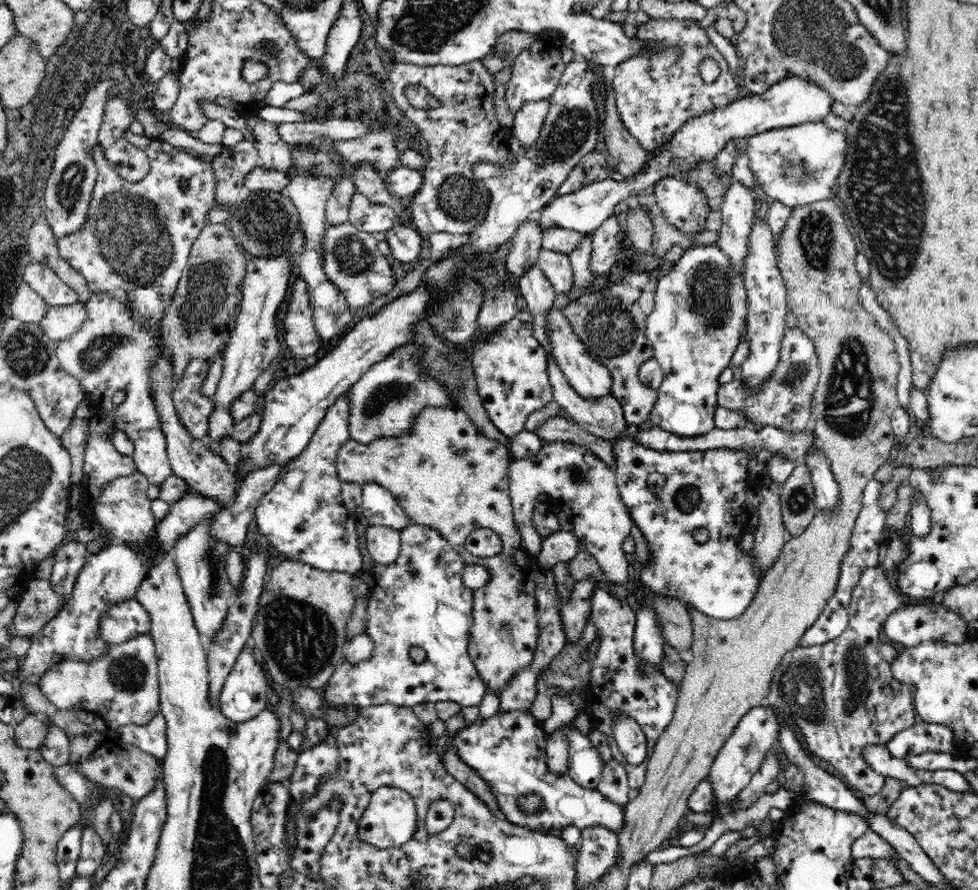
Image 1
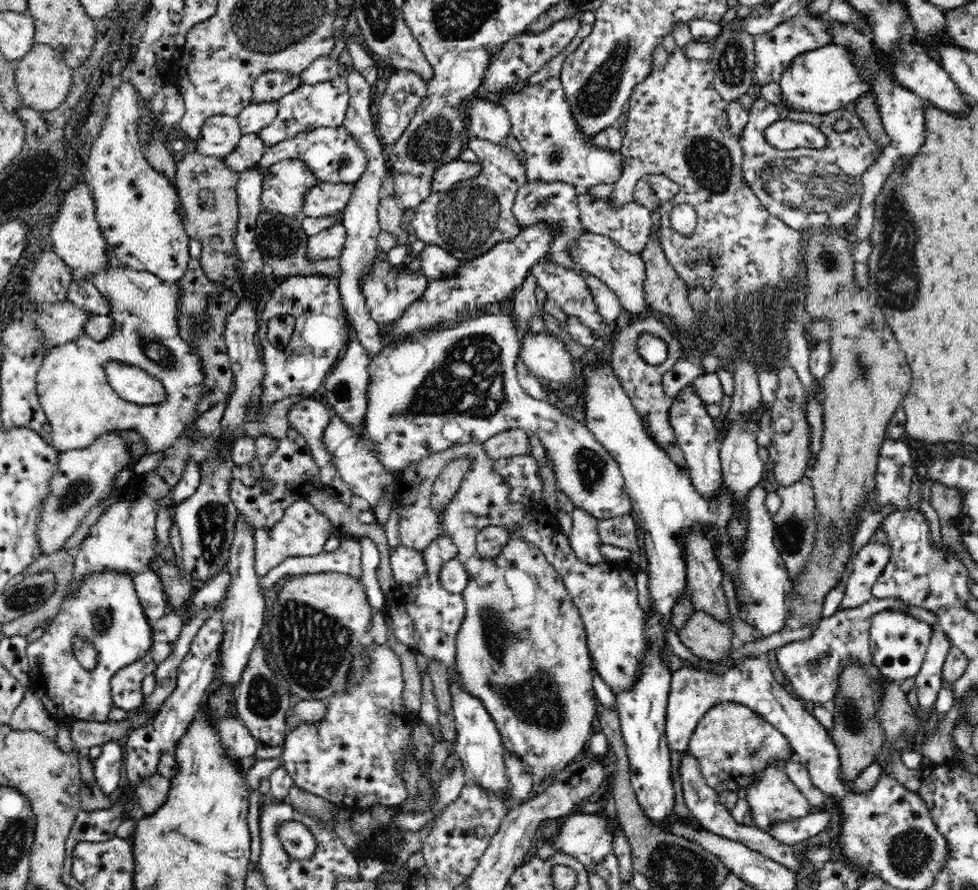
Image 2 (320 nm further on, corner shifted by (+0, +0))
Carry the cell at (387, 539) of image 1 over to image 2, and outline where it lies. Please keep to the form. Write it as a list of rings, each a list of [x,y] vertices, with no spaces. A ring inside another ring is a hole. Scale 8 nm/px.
[[[400,544],[394,550],[389,550],[388,560],[394,578],[401,584],[412,584],[425,574],[424,557],[421,551]]]

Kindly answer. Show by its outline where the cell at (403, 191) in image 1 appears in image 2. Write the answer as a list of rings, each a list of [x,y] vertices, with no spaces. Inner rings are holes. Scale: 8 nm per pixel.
[[[454,159],[453,162],[442,165],[434,172],[430,189],[434,192],[448,190],[460,180],[476,178],[482,170],[478,160]]]

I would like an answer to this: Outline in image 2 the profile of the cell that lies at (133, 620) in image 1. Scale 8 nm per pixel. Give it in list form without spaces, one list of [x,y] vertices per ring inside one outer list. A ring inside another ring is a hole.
[[[148,569],[133,576],[135,589],[148,620],[158,620],[166,614],[168,602],[165,601],[164,589],[160,586],[160,577]]]

